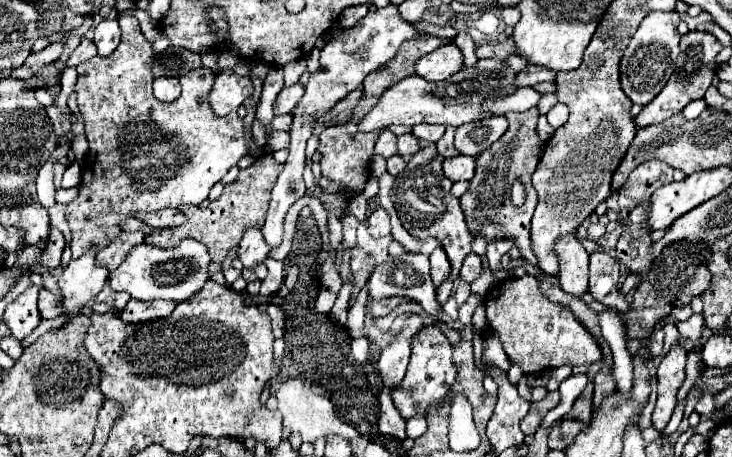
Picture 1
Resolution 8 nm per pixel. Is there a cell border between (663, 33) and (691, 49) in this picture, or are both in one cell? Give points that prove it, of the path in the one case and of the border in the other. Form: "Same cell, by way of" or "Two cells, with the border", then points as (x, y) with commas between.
Two cells, with the border (643, 107), (649, 104), (662, 91), (674, 70), (676, 70), (676, 62), (681, 52), (681, 35)

